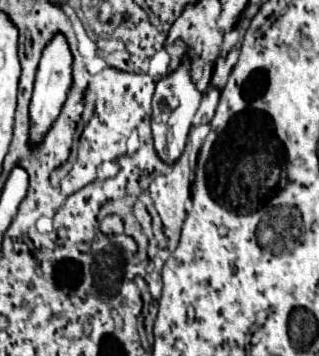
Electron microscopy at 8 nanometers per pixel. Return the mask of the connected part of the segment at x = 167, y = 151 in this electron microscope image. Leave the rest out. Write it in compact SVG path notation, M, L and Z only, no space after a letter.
M185 55L181 59L179 67L157 83L157 89L153 95L153 119L151 119L153 139L155 139L157 155L165 163L173 163L183 153L189 129L193 125L193 117L199 109L199 103L201 103L201 93L197 91L193 79L191 79L191 59L189 59L189 55Z

